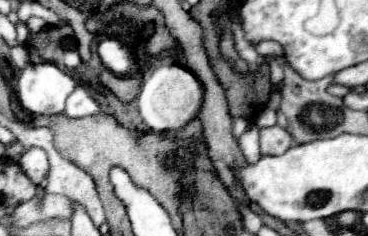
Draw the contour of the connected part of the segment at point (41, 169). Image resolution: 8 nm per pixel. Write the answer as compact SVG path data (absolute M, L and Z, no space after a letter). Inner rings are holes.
M34 147L24 152L18 164L22 171L26 172L26 176L36 184L40 184L48 176L49 163L46 154L40 148Z

